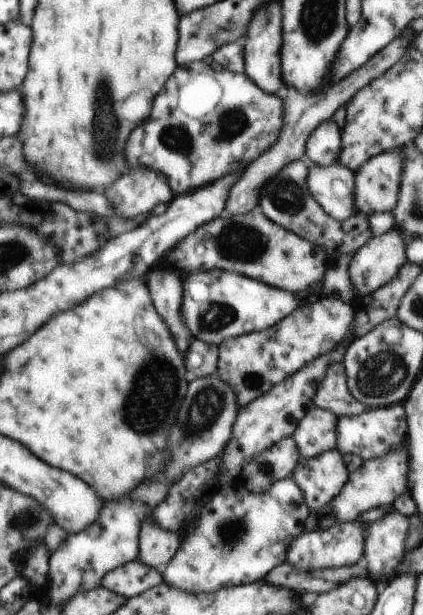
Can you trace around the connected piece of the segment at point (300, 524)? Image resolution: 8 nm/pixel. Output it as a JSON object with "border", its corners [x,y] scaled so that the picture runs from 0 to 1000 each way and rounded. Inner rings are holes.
{"border":[[[688,776],[643,785],[629,800],[615,803],[589,798],[572,784],[537,789],[478,824],[447,870],[433,873],[414,902],[381,924],[388,948],[447,966],[470,966],[612,945],[631,928],[674,912],[678,893],[723,860],[733,829],[716,800]]]}

